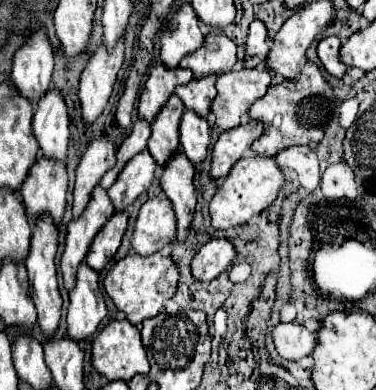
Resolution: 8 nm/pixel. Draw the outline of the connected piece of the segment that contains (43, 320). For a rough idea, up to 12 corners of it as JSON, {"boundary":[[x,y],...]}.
{"boundary":[[32,227],[26,259],[30,297],[44,337],[58,331],[62,297],[56,277],[56,227]]}

